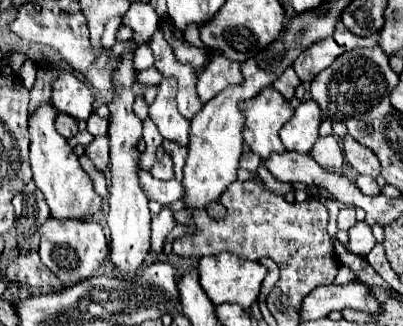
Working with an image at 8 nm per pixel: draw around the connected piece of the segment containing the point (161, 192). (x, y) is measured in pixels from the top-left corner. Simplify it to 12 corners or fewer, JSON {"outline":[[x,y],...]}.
{"outline":[[139,170],[141,190],[149,200],[171,204],[183,196],[181,184],[157,180]]}

